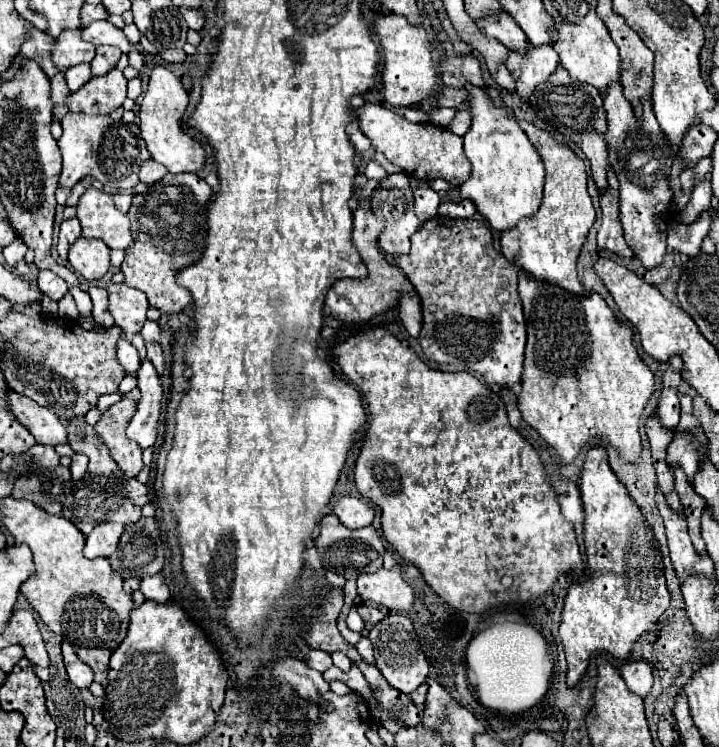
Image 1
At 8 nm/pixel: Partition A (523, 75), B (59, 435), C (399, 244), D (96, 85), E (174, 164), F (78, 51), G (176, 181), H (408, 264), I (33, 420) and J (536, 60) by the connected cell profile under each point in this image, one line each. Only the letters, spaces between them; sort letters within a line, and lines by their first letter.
A J
B I
C
D
E
F
G
H

